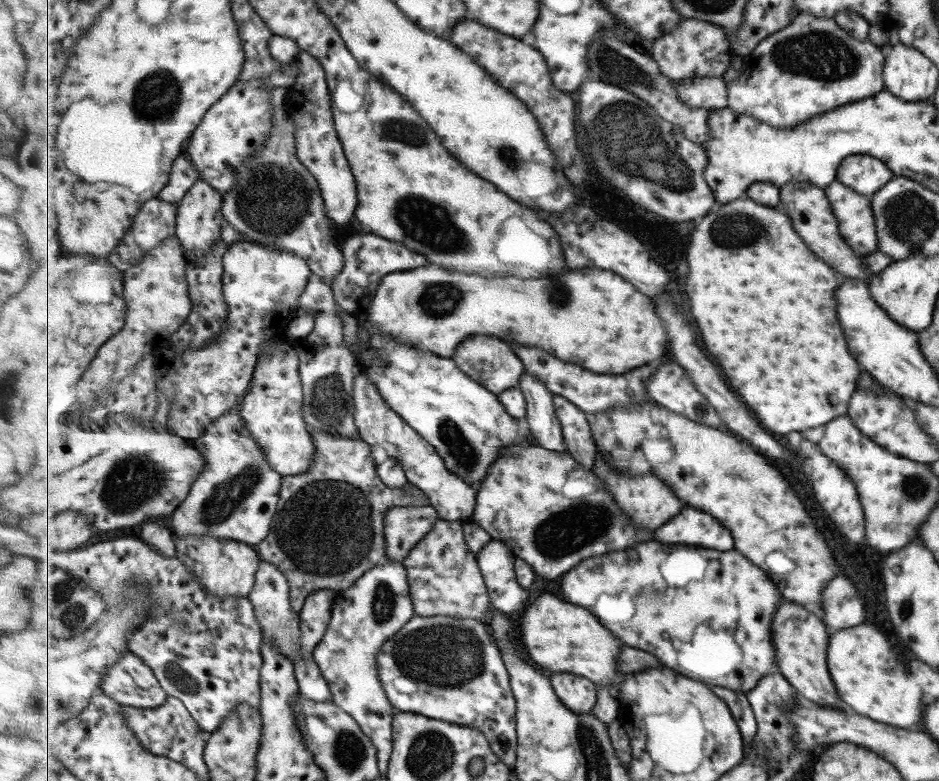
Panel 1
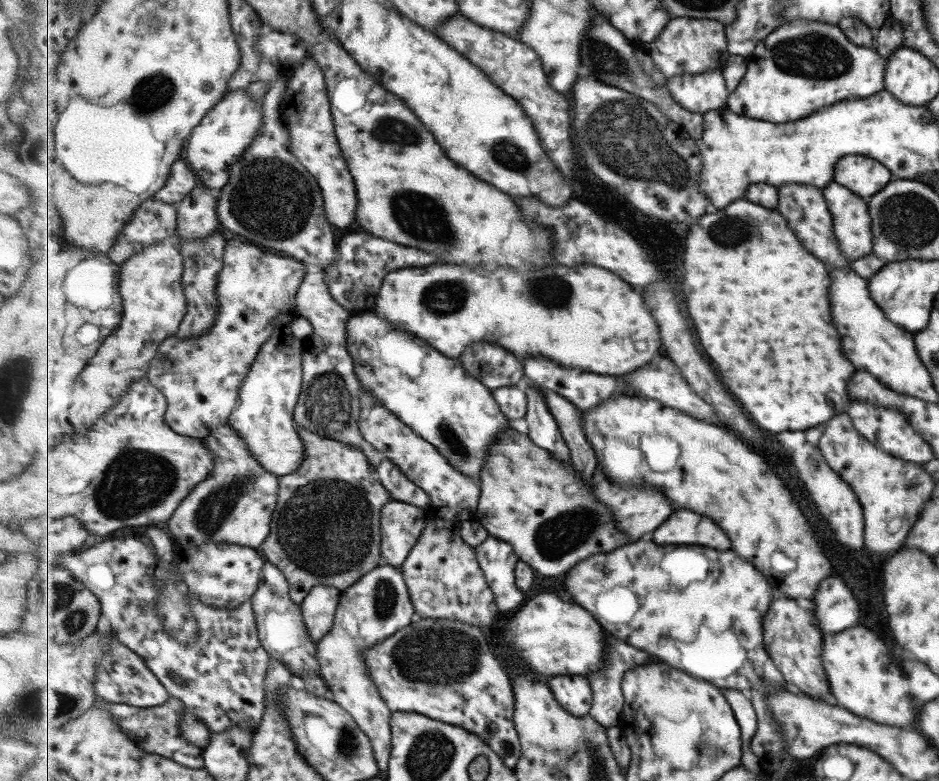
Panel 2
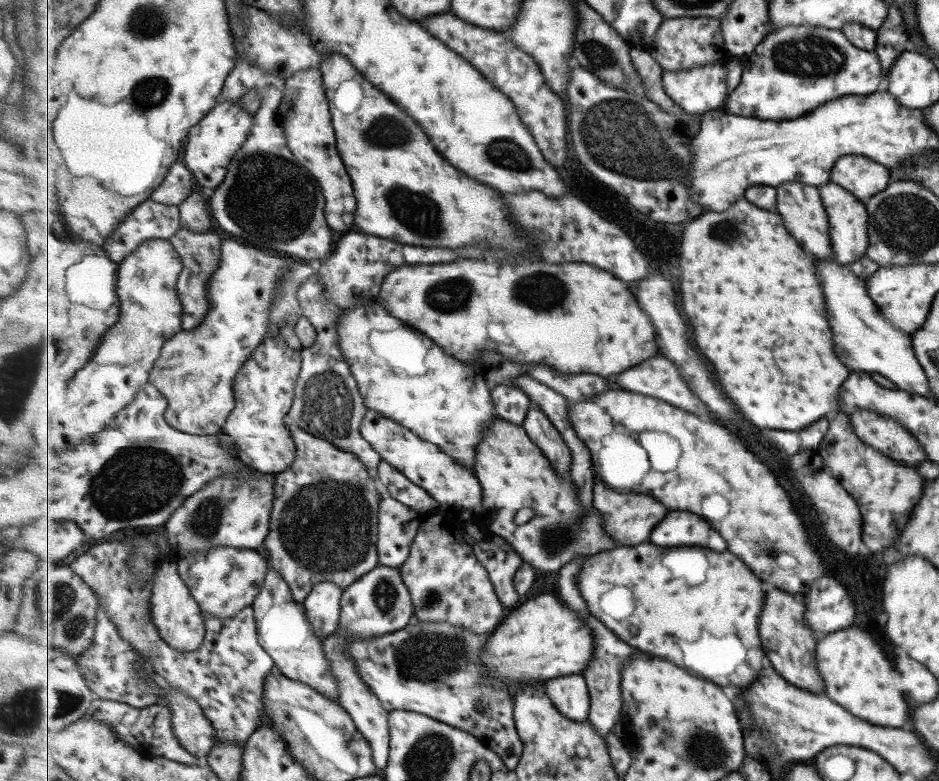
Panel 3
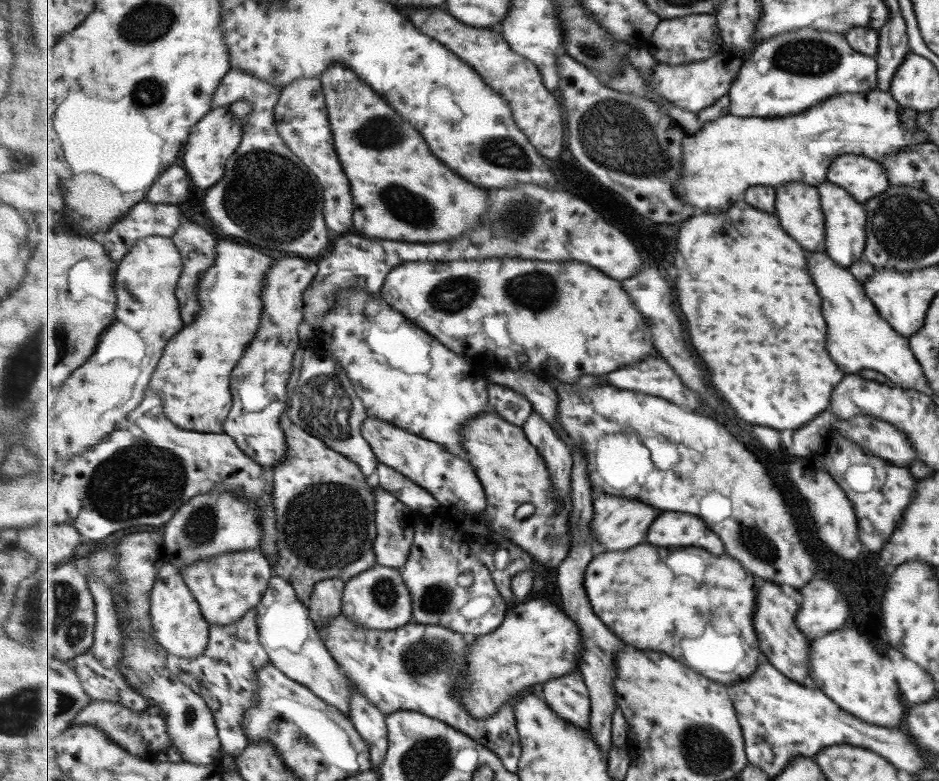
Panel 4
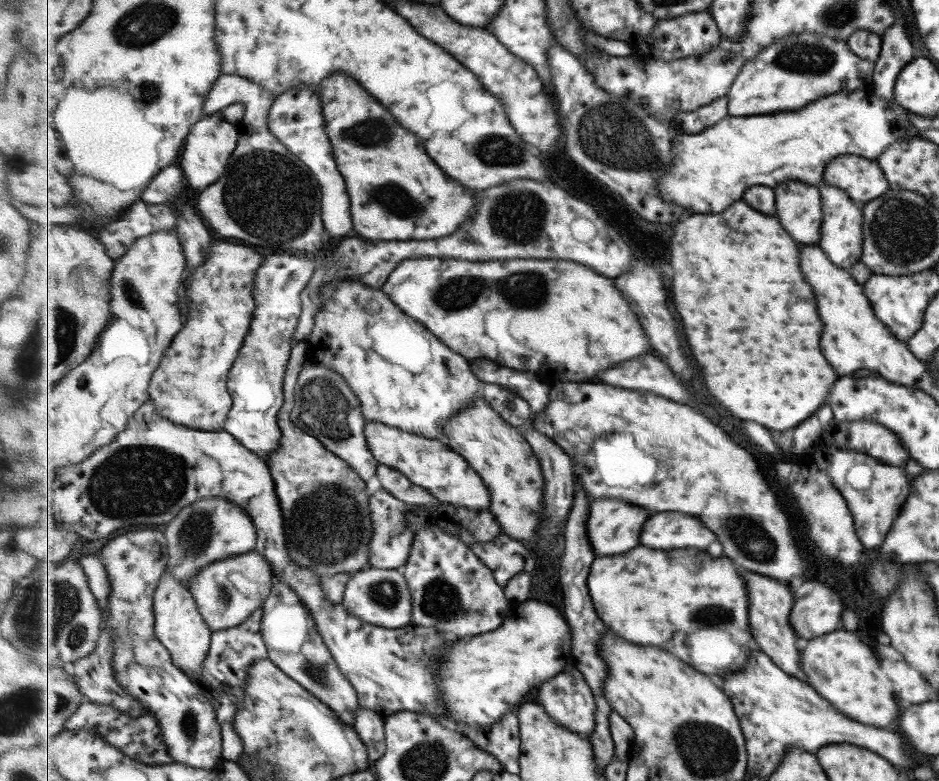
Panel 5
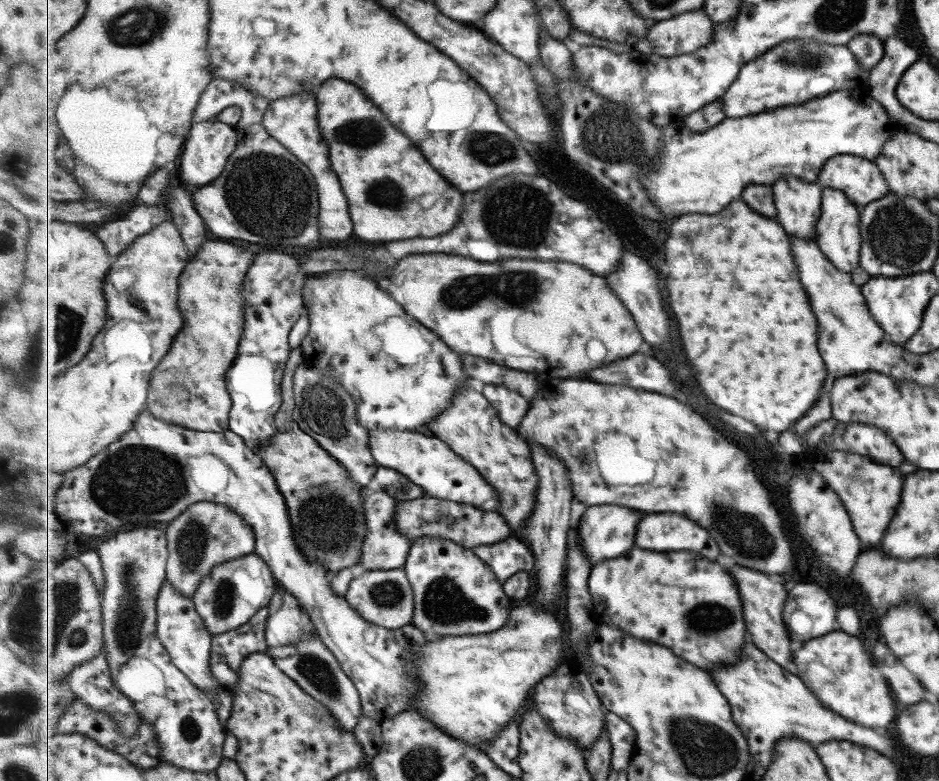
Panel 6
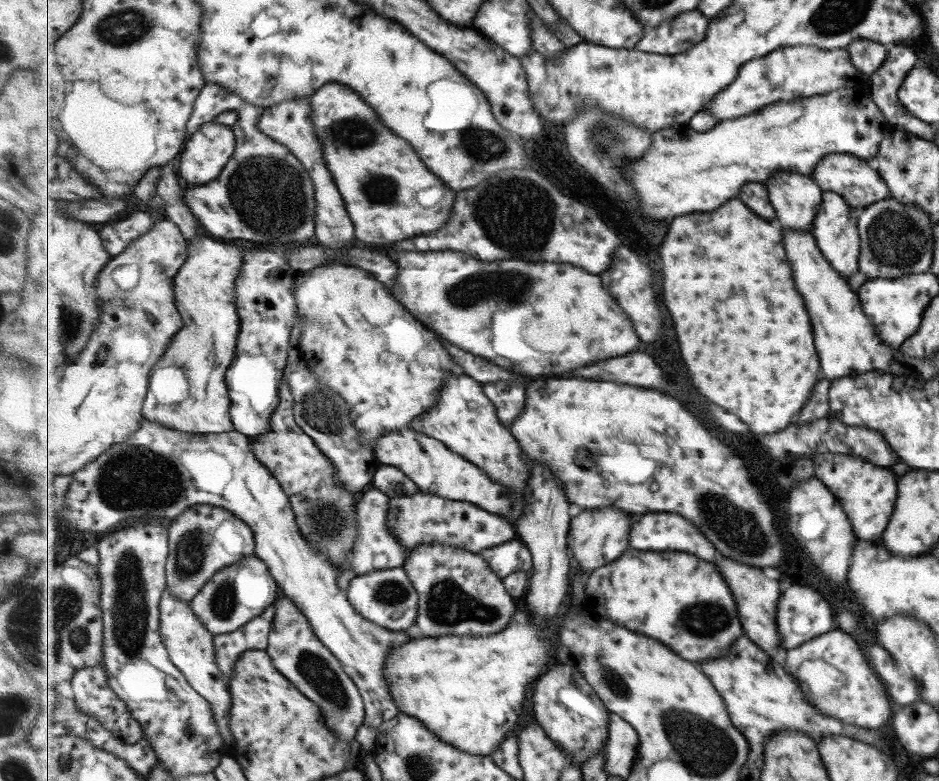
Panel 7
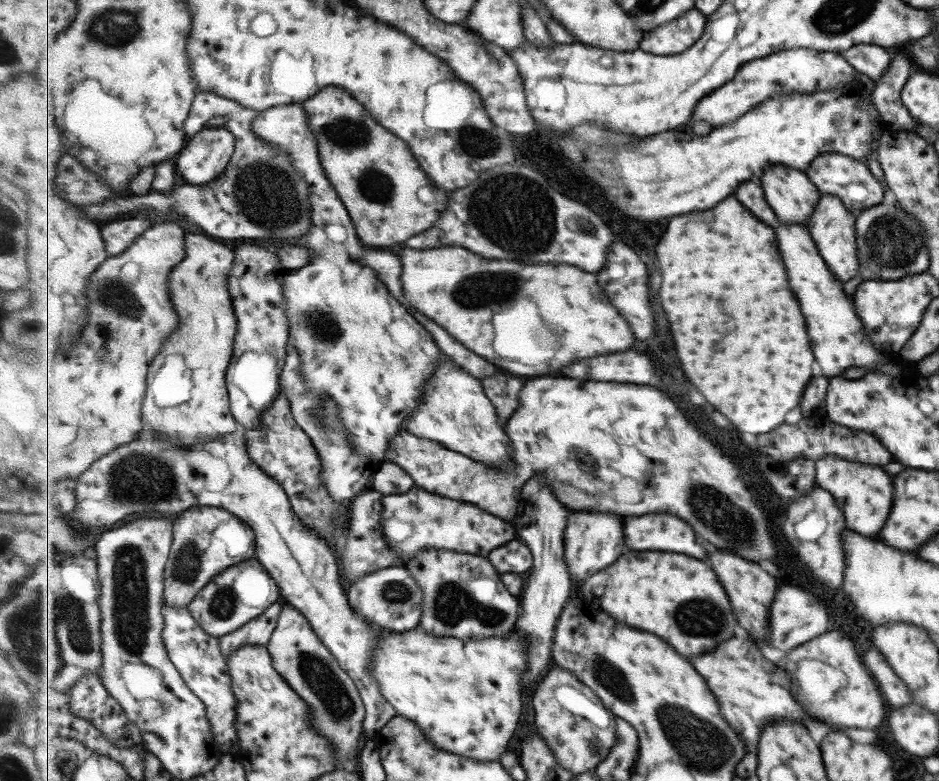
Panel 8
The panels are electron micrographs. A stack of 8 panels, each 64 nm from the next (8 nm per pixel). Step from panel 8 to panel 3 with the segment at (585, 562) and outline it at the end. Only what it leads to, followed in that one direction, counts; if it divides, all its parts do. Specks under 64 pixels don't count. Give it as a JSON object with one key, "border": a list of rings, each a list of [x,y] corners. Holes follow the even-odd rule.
{"border":[[[603,481],[594,483],[594,506],[603,513],[605,519],[605,531],[619,543],[619,546],[629,546],[629,544],[641,544],[651,536],[655,526],[663,522],[669,514],[667,506],[655,500],[651,494],[622,494],[621,491],[613,489]]]}

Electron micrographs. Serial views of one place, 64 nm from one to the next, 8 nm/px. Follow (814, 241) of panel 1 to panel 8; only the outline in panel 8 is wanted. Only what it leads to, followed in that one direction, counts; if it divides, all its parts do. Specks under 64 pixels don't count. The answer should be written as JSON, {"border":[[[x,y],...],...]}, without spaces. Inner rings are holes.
{"border":[[[785,166],[769,168],[769,174],[763,174],[759,183],[763,185],[765,197],[767,197],[767,201],[769,201],[773,210],[777,212],[779,220],[785,222],[785,224],[807,224],[821,195],[813,182],[809,181],[805,172],[785,168]]]}

